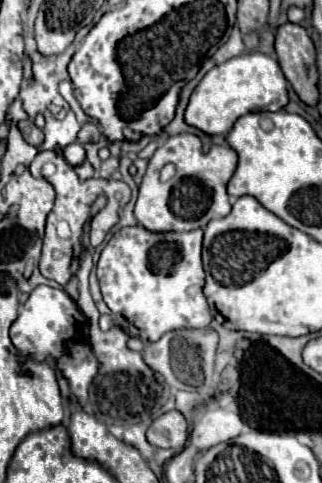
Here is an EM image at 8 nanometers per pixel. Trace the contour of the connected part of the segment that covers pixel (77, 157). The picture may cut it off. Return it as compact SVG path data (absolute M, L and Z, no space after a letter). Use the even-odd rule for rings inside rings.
M72 143L68 147L64 147L64 157L68 159L68 163L72 167L76 165L82 165L86 161L86 149L80 145L80 143Z

